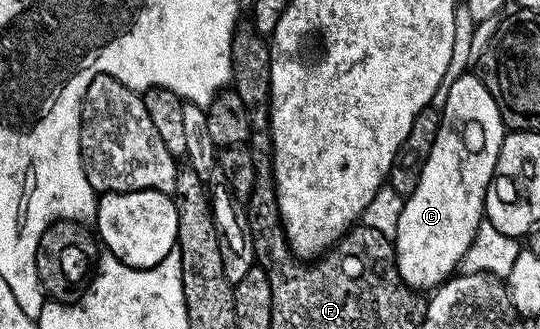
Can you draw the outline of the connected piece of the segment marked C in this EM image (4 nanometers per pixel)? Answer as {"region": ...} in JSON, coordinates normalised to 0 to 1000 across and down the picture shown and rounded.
{"region":[[[881,222],[856,225],[841,246],[841,258],[833,261],[826,319],[813,343],[811,416],[789,477],[785,511],[778,517],[774,574],[767,574],[767,587],[750,602],[744,660],[737,660],[737,708],[730,729],[733,815],[744,854],[780,891],[806,878],[824,848],[837,845],[863,775],[863,757],[870,757],[870,733],[878,733],[885,684],[898,675],[896,602],[937,407],[919,301]]]}

